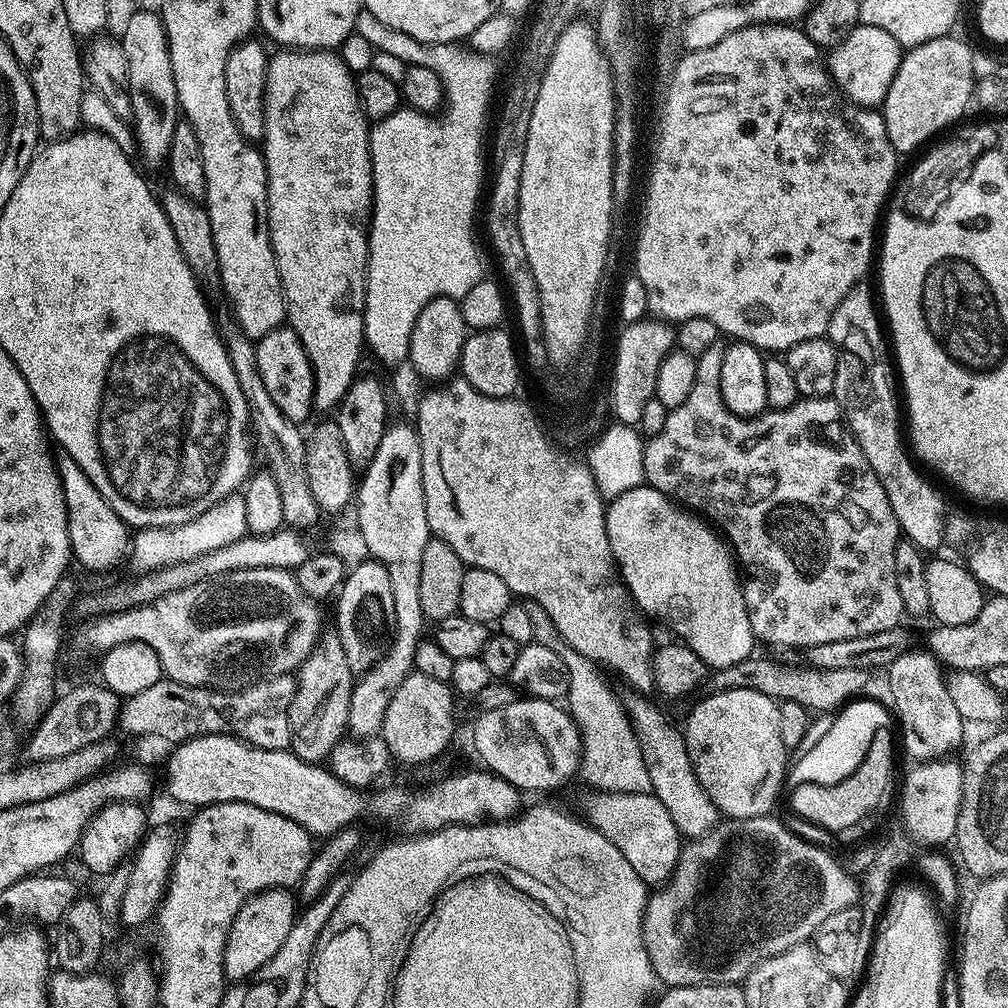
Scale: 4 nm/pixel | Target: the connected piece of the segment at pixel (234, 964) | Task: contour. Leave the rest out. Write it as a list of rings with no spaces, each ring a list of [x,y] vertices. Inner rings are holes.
[[[271,888],[247,900],[238,910],[226,938],[224,975],[229,981],[244,982],[252,975],[263,973],[264,967],[276,957],[290,934],[298,915],[293,893],[286,888]]]

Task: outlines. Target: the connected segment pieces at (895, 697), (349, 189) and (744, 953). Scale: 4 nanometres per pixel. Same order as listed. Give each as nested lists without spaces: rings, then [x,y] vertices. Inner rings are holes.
[[[905,650],[886,669],[888,692],[892,695],[891,707],[895,719],[900,719],[904,731],[902,748],[913,756],[913,761],[923,762],[945,757],[964,736],[966,721],[959,716],[958,709],[950,698],[945,669],[930,651],[911,652]]]
[[[316,50],[311,54],[280,54],[273,55],[268,62],[267,94],[264,96],[264,113],[266,114],[266,130],[262,141],[264,165],[268,175],[268,233],[274,250],[274,258],[278,266],[278,274],[284,291],[287,323],[298,334],[302,346],[308,355],[312,367],[314,382],[312,402],[317,413],[331,413],[339,405],[353,380],[358,375],[356,367],[360,364],[360,351],[365,351],[364,343],[364,292],[368,288],[368,234],[366,217],[372,206],[372,159],[368,153],[368,133],[370,121],[365,116],[358,90],[356,76],[332,50]]]
[[[769,814],[766,816],[755,816],[754,818],[746,818],[745,820],[733,820],[729,819],[727,822],[721,823],[718,827],[714,828],[707,836],[701,836],[699,838],[693,839],[692,844],[683,849],[680,854],[680,861],[676,864],[676,869],[673,872],[671,880],[663,887],[660,891],[656,890],[651,893],[648,897],[648,904],[644,908],[644,945],[648,950],[648,957],[652,963],[652,968],[656,971],[656,979],[661,985],[667,986],[668,988],[677,988],[678,986],[702,986],[703,984],[740,984],[741,982],[747,981],[748,976],[751,974],[755,968],[757,968],[760,963],[764,960],[769,960],[774,958],[778,954],[782,954],[786,950],[790,950],[795,944],[803,944],[805,942],[811,941],[816,935],[816,928],[822,926],[822,922],[826,922],[826,918],[830,918],[830,914],[838,914],[838,910],[843,908],[851,908],[857,903],[858,892],[854,887],[852,889],[852,880],[847,876],[846,873],[840,869],[840,864],[831,856],[828,852],[823,852],[816,844],[811,844],[808,840],[803,840],[800,836],[791,836],[788,833],[788,828],[780,820],[775,820],[775,815]]]

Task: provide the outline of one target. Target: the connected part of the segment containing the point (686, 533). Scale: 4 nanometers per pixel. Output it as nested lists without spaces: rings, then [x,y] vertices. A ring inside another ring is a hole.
[[[641,486],[626,490],[626,494],[611,501],[604,517],[610,550],[616,559],[620,578],[628,589],[629,597],[635,600],[637,608],[645,617],[667,626],[673,637],[679,638],[687,648],[694,650],[694,654],[698,654],[698,658],[702,658],[709,669],[734,666],[753,655],[754,637],[737,561],[729,545],[699,515],[685,510],[658,490]]]

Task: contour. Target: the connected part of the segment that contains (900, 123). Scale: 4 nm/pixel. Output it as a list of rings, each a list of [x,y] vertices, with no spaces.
[[[949,34],[947,36],[943,36],[942,38],[934,38],[930,42],[926,42],[922,46],[918,46],[917,48],[909,48],[907,51],[901,55],[900,58],[900,65],[898,66],[898,70],[894,74],[894,78],[890,82],[890,90],[886,94],[886,98],[884,99],[882,105],[882,115],[884,117],[884,121],[886,122],[886,134],[888,135],[888,140],[894,147],[896,147],[897,153],[904,154],[904,152],[912,152],[915,150],[919,144],[927,145],[929,141],[928,139],[931,136],[939,137],[941,133],[940,131],[943,128],[948,128],[951,126],[952,123],[955,122],[956,119],[959,118],[960,115],[963,114],[964,111],[968,108],[968,103],[973,103],[974,100],[974,93],[977,91],[978,88],[978,75],[976,76],[976,60],[972,57],[972,48],[970,45],[967,44],[964,40],[959,40],[956,37],[956,34]]]

